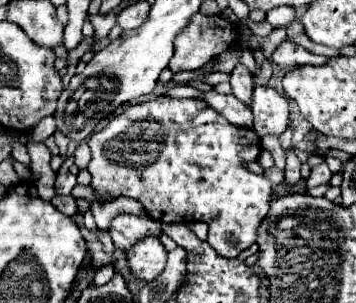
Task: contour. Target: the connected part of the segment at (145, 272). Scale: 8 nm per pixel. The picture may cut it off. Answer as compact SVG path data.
M144 237L126 253L128 265L138 279L152 281L164 271L166 249L158 237Z

